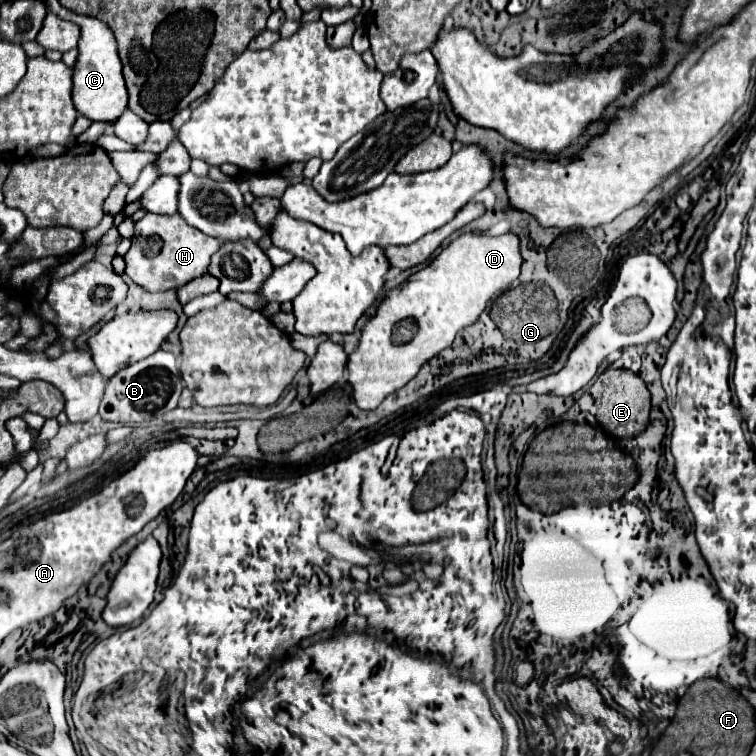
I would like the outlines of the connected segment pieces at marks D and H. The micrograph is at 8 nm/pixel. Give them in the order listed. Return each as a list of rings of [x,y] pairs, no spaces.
[[[462,234],[426,268],[386,292],[376,316],[362,328],[358,348],[348,356],[348,384],[360,410],[378,408],[388,394],[406,386],[430,358],[452,344],[456,332],[478,320],[492,296],[520,276],[522,254],[518,244],[514,234]]]
[[[144,214],[142,220],[134,224],[132,246],[124,256],[126,274],[148,292],[176,290],[186,282],[202,276],[210,262],[210,256],[220,248],[220,242],[212,236],[200,234],[200,230],[192,230],[180,218],[180,214],[160,216],[160,214]]]

